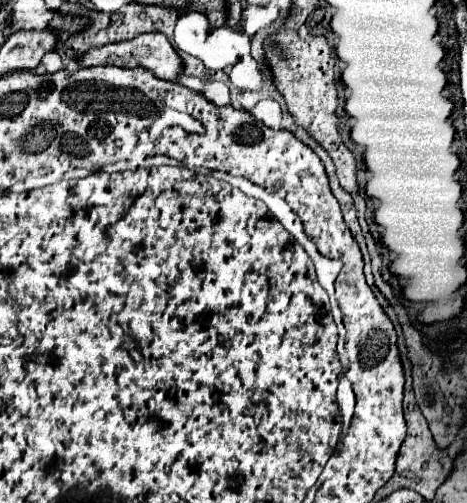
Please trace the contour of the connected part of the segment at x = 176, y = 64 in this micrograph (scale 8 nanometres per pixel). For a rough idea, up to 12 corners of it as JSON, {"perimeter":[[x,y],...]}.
{"perimeter":[[162,33],[90,49],[84,67],[144,67],[160,79],[184,73]]}

